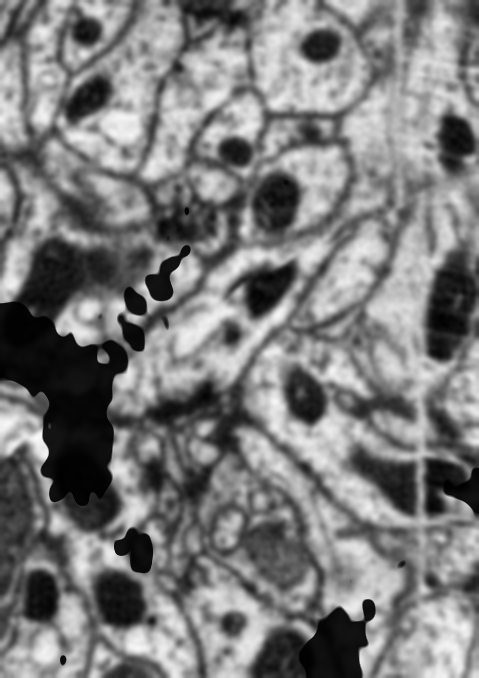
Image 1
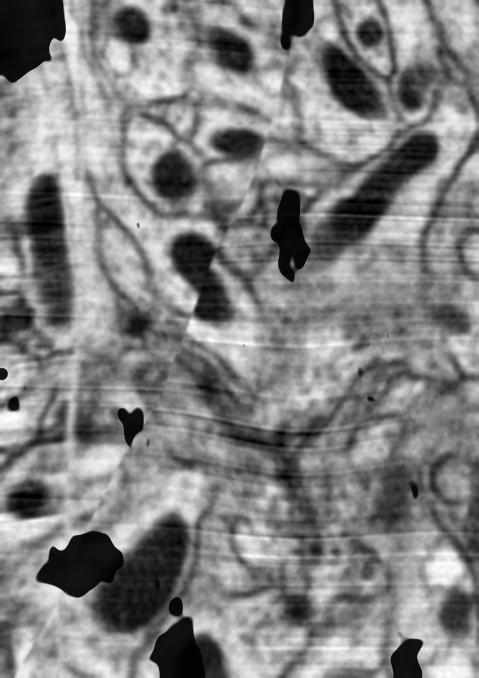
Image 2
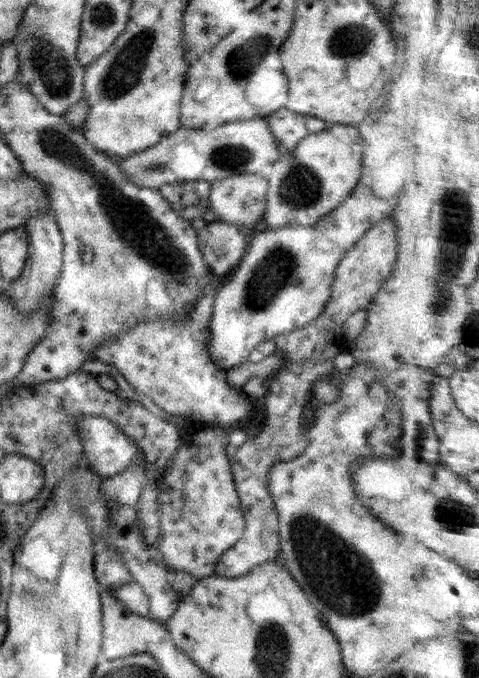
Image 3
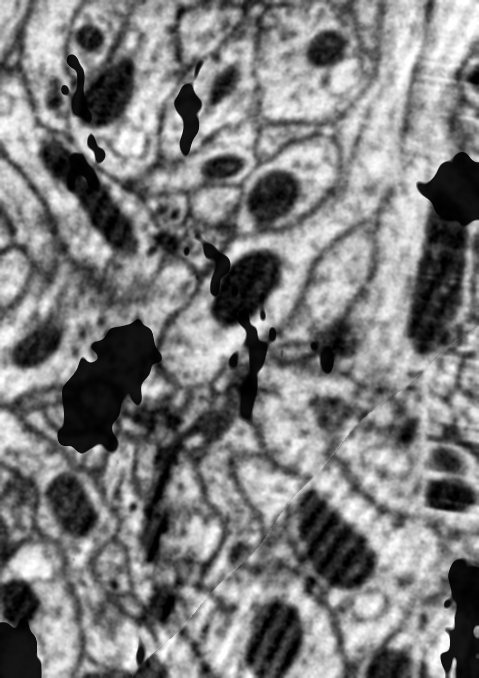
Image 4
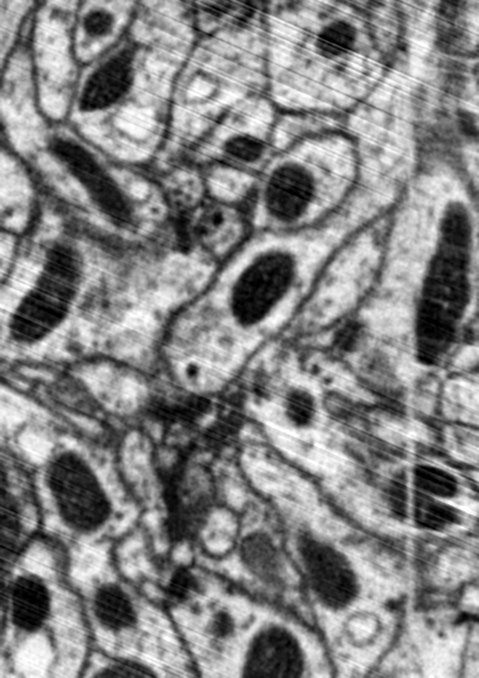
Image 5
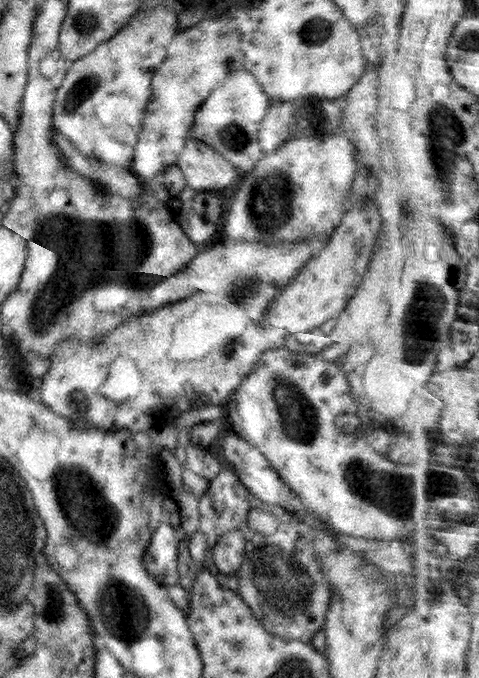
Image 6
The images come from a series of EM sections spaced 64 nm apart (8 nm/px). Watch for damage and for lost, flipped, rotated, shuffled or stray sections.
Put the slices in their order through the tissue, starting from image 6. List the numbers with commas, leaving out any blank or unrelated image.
6, 1, 5, 4, 2, 3

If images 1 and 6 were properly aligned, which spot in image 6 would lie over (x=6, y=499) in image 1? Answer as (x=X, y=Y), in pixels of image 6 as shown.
(x=7, y=510)

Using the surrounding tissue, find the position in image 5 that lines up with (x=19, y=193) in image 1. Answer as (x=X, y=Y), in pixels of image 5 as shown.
(x=29, y=186)

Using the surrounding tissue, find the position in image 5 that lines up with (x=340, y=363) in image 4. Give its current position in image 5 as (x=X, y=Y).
(x=347, y=356)

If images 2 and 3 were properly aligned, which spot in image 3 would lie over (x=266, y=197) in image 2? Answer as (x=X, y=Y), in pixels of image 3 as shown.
(x=203, y=193)

